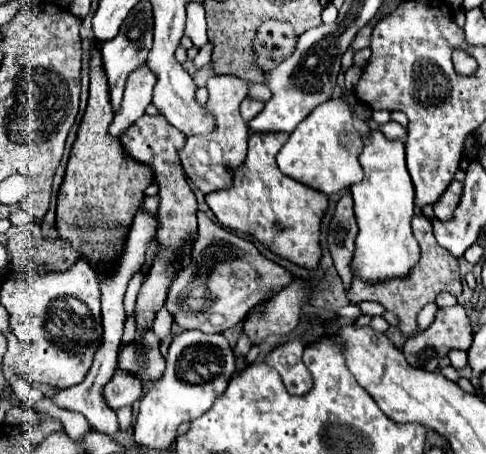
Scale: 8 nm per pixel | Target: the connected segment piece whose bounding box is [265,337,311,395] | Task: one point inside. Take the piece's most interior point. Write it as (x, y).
(286, 358)

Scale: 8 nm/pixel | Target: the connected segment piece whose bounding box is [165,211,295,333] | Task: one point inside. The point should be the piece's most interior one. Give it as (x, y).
(226, 277)

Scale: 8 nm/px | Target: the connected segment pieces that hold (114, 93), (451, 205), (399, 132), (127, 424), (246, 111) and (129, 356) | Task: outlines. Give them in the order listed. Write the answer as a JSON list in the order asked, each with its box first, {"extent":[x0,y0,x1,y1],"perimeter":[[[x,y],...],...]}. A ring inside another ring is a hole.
[{"extent":[99,3,153,113],"perimeter":[[[137,3],[129,17],[123,21],[121,31],[115,39],[103,41],[99,45],[101,51],[101,61],[103,61],[103,71],[109,81],[109,95],[111,95],[111,105],[113,111],[117,113],[121,107],[123,99],[123,89],[127,83],[127,77],[133,73],[133,69],[139,69],[139,65],[145,65],[147,55],[151,51],[151,41],[153,41],[153,15],[151,15],[151,3]]]},{"extent":[433,181,463,221],"perimeter":[[[451,181],[451,185],[445,189],[443,197],[439,197],[439,201],[435,201],[435,205],[433,205],[437,219],[441,219],[441,221],[451,219],[453,209],[455,209],[457,203],[459,203],[461,189],[463,189],[463,185],[461,185],[459,181]]]},{"extent":[381,121,405,139],"perimeter":[[[389,121],[387,125],[381,125],[381,133],[387,137],[387,139],[401,139],[405,137],[405,127],[401,127],[399,123],[395,121]]]},{"extent":[116,406,132,430],"perimeter":[[[131,406],[122,407],[116,413],[117,413],[117,419],[119,422],[119,426],[122,430],[127,430],[132,427],[132,408]]]},{"extent":[241,97,263,123],"perimeter":[[[245,97],[243,103],[241,103],[241,115],[243,115],[243,121],[249,123],[261,109],[263,109],[263,101],[255,101],[255,99],[251,99],[251,97]]]},{"extent":[117,329,165,385],"perimeter":[[[153,329],[141,331],[141,337],[119,351],[117,369],[139,377],[143,385],[149,381],[157,381],[165,369],[165,359],[159,351],[159,345],[159,337]]]}]

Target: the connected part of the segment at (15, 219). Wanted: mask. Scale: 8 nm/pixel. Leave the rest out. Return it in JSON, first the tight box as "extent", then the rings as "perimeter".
{"extent":[9,209,33,227],"perimeter":[[[19,209],[19,211],[13,211],[13,213],[9,215],[9,221],[11,221],[11,225],[15,225],[15,227],[23,227],[23,225],[31,223],[33,217],[31,217],[27,211]]]}

